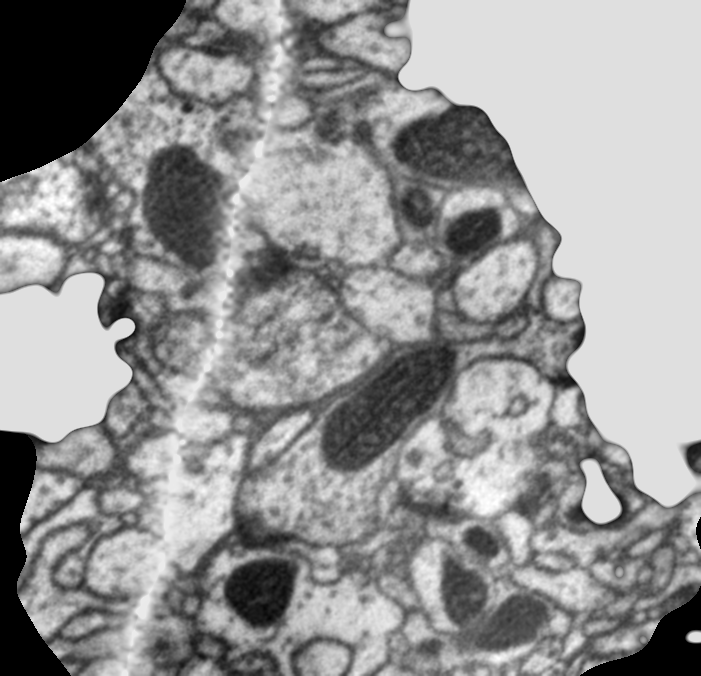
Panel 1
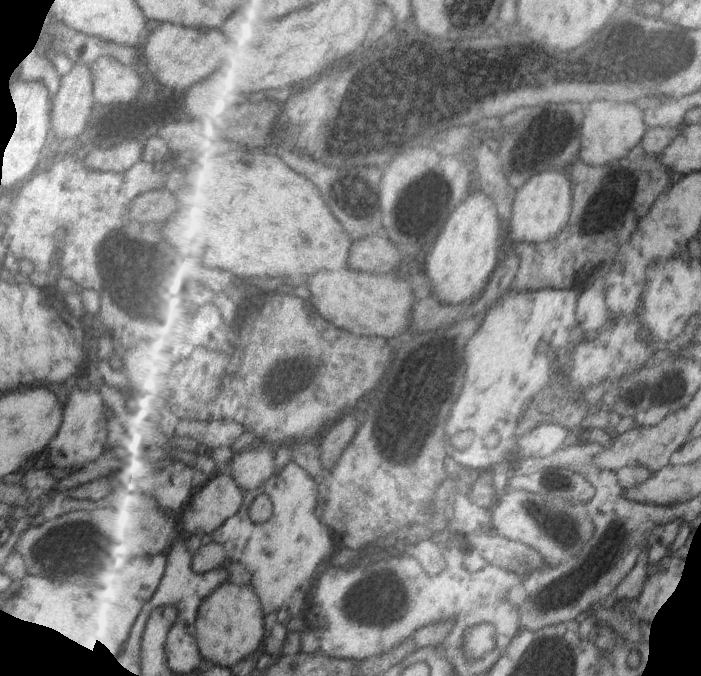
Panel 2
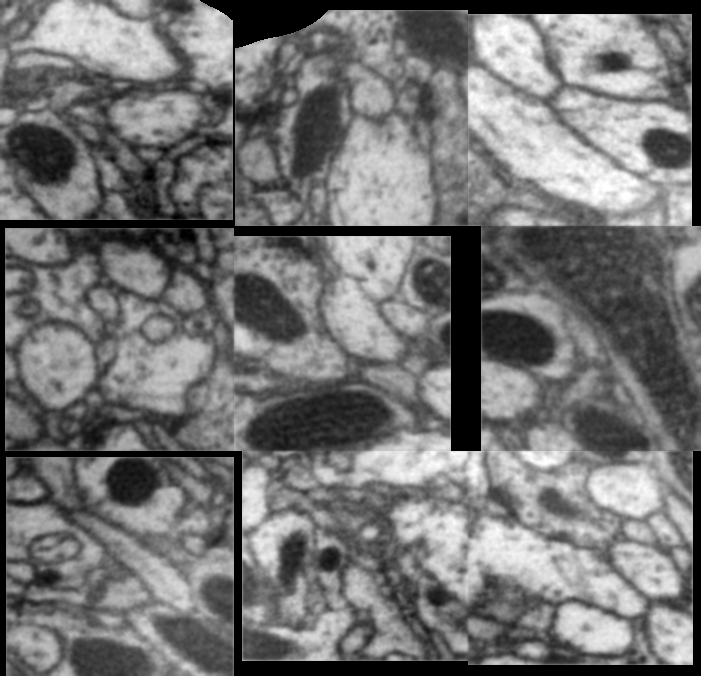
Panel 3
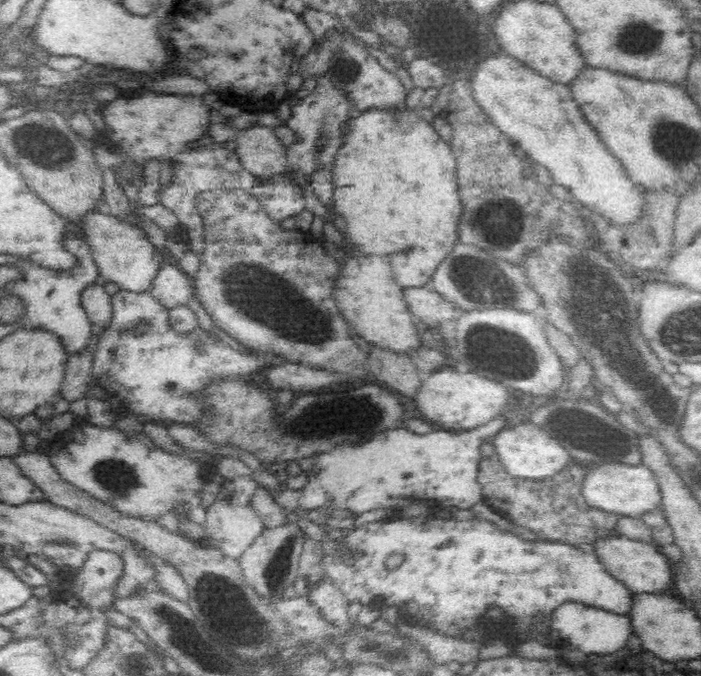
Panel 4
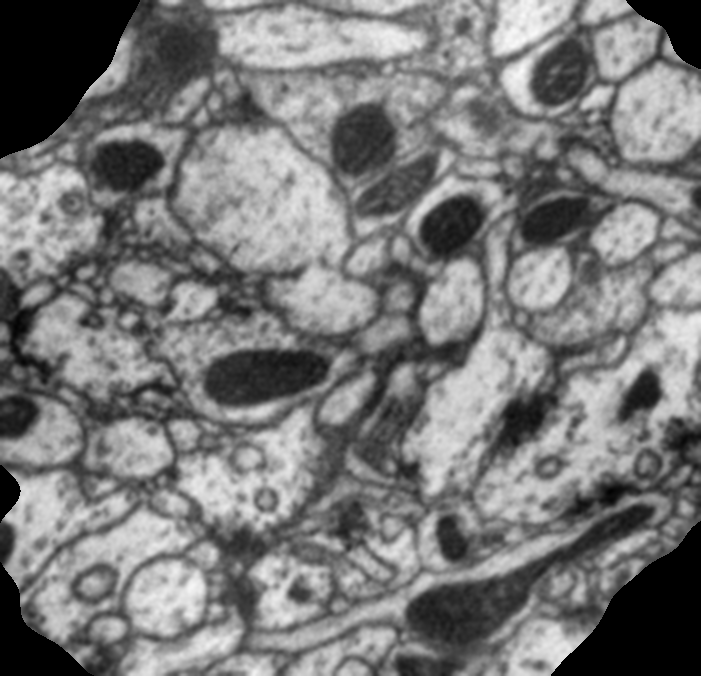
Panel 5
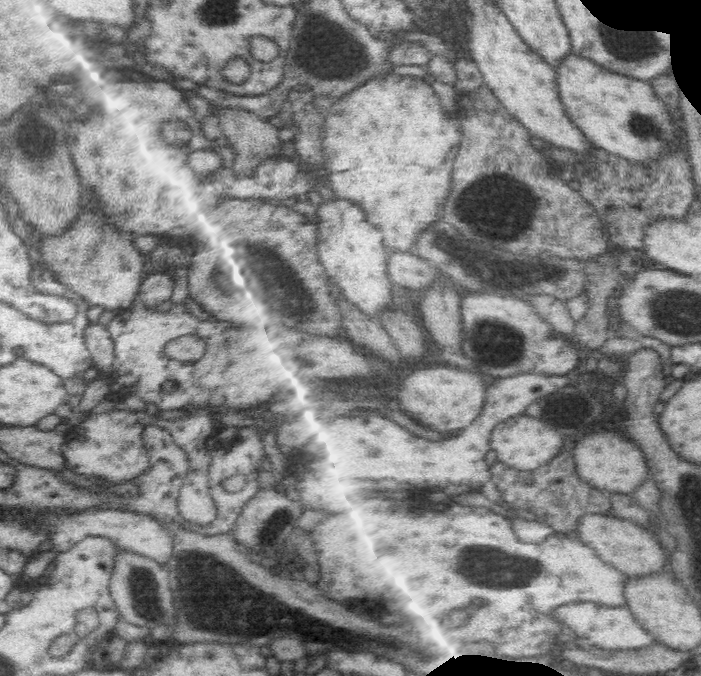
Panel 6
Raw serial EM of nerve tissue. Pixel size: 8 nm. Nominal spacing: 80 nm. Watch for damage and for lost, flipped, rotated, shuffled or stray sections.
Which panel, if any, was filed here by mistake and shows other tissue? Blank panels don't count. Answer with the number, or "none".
none

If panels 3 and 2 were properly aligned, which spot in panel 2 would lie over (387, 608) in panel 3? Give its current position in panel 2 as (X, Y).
(623, 448)

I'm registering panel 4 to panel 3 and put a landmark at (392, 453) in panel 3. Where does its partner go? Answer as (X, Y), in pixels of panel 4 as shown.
(367, 483)

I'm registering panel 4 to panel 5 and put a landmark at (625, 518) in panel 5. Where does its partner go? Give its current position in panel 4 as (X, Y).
(394, 652)

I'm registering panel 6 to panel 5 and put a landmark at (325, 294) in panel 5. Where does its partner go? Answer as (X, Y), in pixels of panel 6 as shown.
(367, 265)

